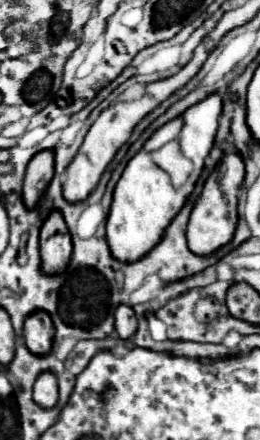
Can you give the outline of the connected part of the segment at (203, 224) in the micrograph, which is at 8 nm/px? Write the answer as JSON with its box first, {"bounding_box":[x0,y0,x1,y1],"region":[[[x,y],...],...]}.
{"bounding_box":[188,153,244,255],"region":[[[226,153],[220,163],[214,167],[210,177],[204,183],[204,189],[200,193],[198,203],[194,205],[188,221],[188,247],[196,255],[208,255],[216,251],[218,247],[226,245],[234,237],[238,213],[236,213],[236,203],[238,203],[238,189],[244,181],[244,159],[242,155],[236,153]]]}

